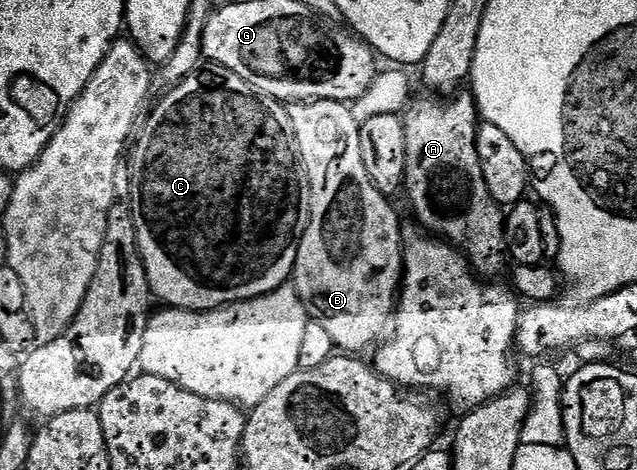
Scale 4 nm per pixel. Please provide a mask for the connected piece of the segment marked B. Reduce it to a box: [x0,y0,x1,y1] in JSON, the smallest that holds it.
[288,100,404,351]

